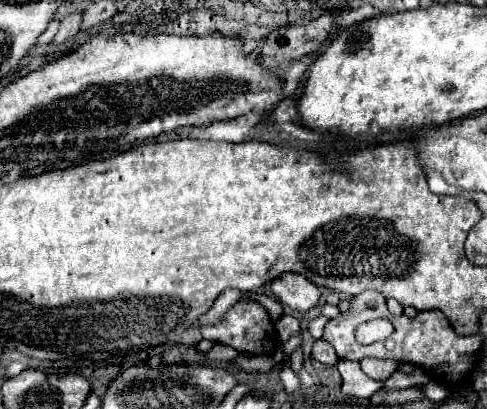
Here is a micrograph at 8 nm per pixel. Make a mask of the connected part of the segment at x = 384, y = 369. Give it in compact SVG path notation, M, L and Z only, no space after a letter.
M364 358L364 360L360 360L360 366L370 378L386 380L386 378L390 378L396 372L398 362L394 362L394 360L380 360L380 358Z

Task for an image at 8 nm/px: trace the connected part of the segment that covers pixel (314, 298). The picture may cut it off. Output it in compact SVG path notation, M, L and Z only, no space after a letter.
M286 272L274 278L270 284L270 290L274 292L278 302L298 312L306 312L314 308L320 300L320 290L310 280L306 280L302 274L296 274L296 272Z

